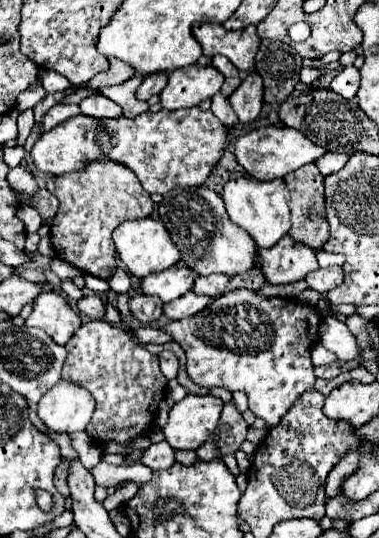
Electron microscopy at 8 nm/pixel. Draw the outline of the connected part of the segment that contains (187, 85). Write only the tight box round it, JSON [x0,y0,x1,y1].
[161,64,223,110]

